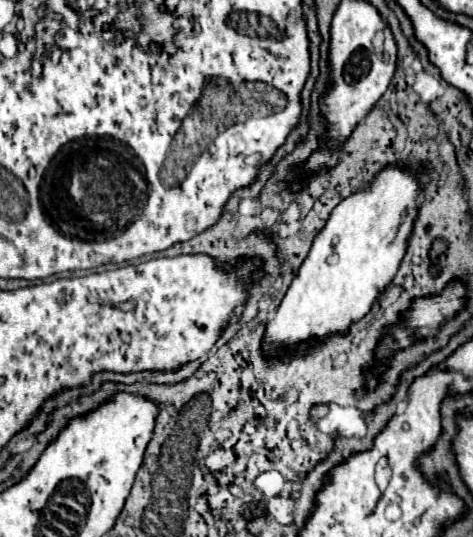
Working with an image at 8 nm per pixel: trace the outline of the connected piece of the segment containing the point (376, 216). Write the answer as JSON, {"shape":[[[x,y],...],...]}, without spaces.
{"shape":[[[386,168],[366,190],[348,196],[332,210],[276,316],[266,326],[264,354],[276,354],[282,346],[294,348],[312,336],[324,338],[334,332],[346,332],[350,322],[368,314],[400,266],[416,216],[418,194],[418,180],[412,172]]]}

